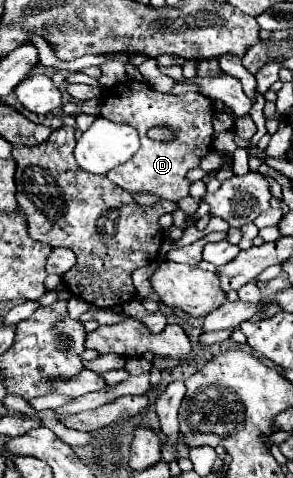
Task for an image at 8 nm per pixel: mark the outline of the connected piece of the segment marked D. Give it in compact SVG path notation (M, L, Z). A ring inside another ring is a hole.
M124 82L116 84L104 92L104 102L100 106L100 116L118 124L128 124L140 134L140 150L126 164L110 170L108 178L126 190L128 194L154 194L164 200L178 202L190 190L186 172L196 168L200 158L212 148L212 106L210 100L198 92L186 92L180 96L162 94L146 86L146 82ZM154 126L170 126L176 134L172 142L154 142L146 132Z

